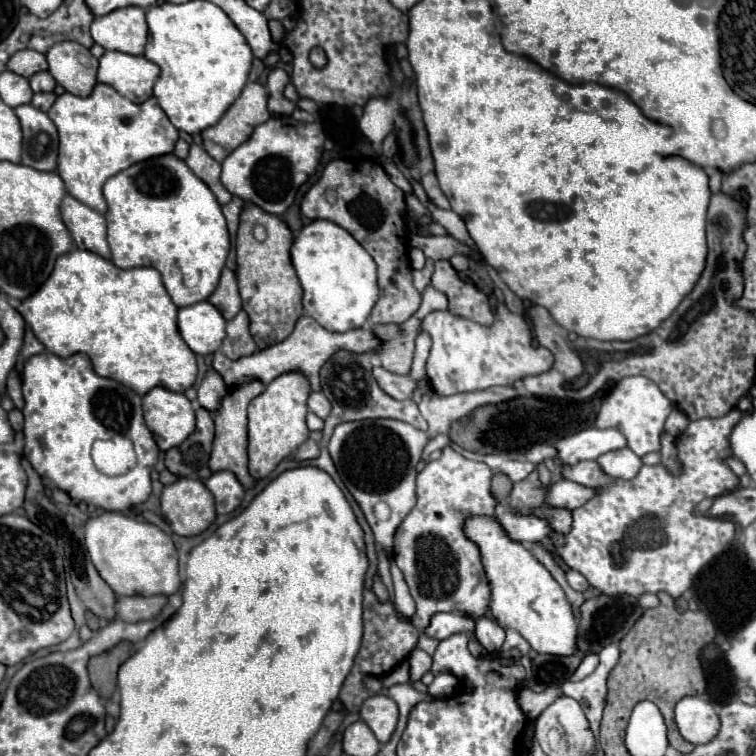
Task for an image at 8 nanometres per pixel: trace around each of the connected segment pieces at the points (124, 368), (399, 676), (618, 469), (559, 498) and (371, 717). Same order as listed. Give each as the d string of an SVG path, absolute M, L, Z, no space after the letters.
M73 250L57 258L51 278L31 298L21 302L19 312L49 352L63 358L83 352L91 358L99 376L111 378L141 396L155 386L163 386L171 392L185 392L195 384L195 352L183 342L177 330L177 306L171 302L161 274L155 268L123 270L99 254L89 250Z
M405 661L397 666L391 674L387 674L387 676L383 678L383 684L389 688L389 686L393 686L393 684L407 683L409 679L409 663Z
M627 446L599 456L597 462L601 464L605 474L609 474L613 478L625 478L625 480L635 478L635 474L643 466L641 458L631 448L627 448Z
M559 480L559 482L551 484L549 492L545 494L545 504L551 508L575 510L575 508L583 506L593 494L595 494L595 490L591 490L591 488L579 486L569 480Z
M373 694L363 702L359 716L363 722L367 722L367 726L373 730L377 740L381 744L385 744L395 730L395 722L397 722L399 712L397 712L395 702L389 696Z

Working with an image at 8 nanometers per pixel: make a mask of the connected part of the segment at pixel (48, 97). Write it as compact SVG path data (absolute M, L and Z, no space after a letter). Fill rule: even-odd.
M51 92L51 94L35 94L33 96L33 100L31 100L31 104L35 106L35 108L39 108L39 110L43 110L43 112L47 112L51 106L53 106L53 102L55 102L55 94Z

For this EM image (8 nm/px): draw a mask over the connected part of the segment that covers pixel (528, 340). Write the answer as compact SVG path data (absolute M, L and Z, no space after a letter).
M505 304L497 306L495 322L491 326L483 326L443 310L431 312L423 320L421 328L433 338L427 360L427 378L437 394L459 394L499 384L513 384L515 380L531 374L531 368L527 366L541 366L543 372L553 362L553 358L549 360L549 352L545 348L533 348L533 332L529 322L523 316L509 312Z

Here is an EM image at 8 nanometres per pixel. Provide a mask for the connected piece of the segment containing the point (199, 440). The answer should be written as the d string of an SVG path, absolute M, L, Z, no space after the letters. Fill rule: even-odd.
M205 408L197 410L197 428L179 448L171 448L165 456L165 466L175 476L197 476L207 466L213 444L213 418Z

